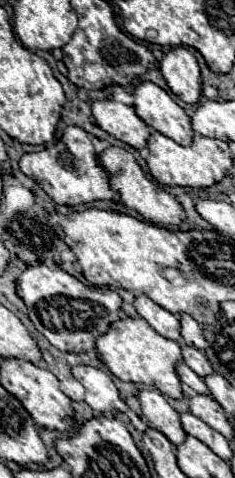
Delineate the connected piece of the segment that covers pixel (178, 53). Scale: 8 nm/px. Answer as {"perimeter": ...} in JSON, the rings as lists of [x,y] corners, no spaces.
{"perimeter":[[[187,47],[169,49],[159,63],[159,71],[181,101],[197,103],[201,99],[201,75],[193,51]]]}

